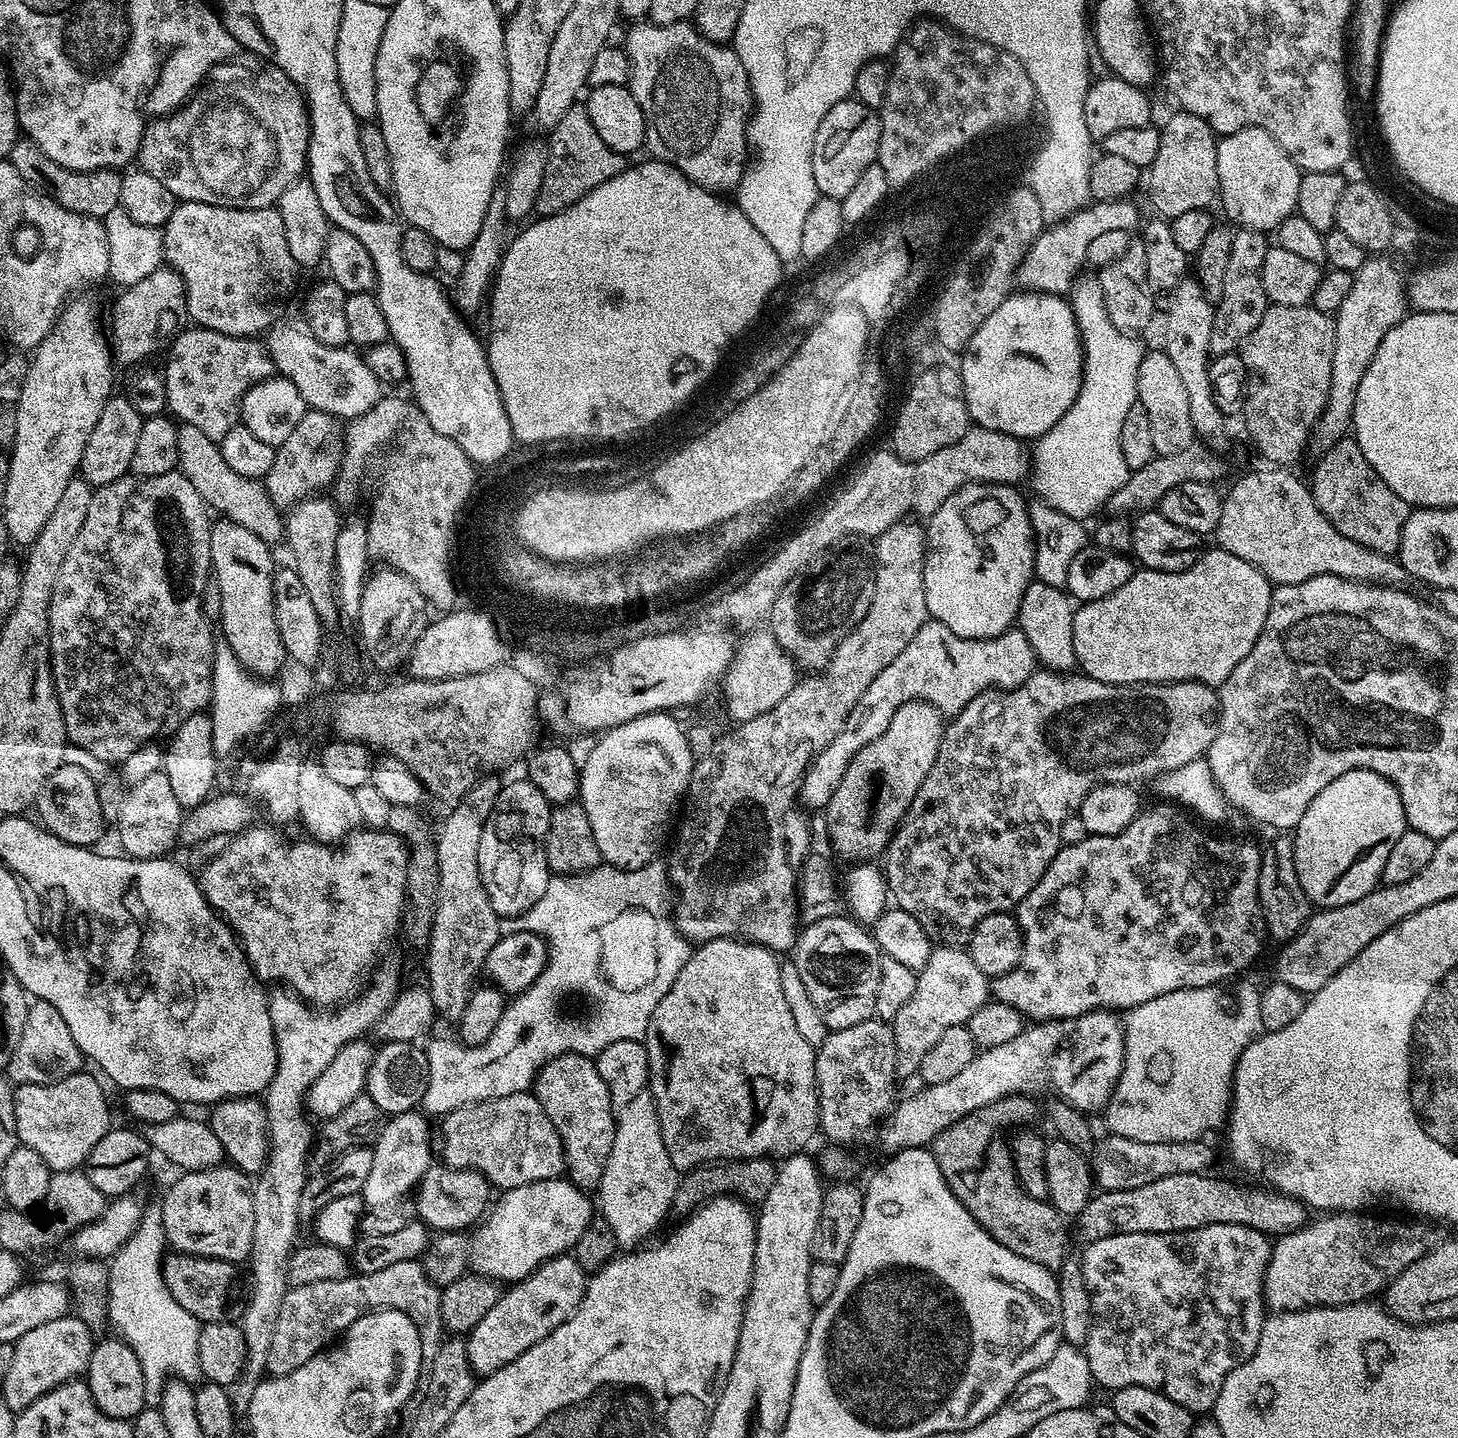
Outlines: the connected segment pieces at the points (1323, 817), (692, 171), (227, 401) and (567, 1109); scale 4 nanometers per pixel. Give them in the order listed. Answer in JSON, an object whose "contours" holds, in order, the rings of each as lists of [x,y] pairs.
{"contours":[[[[1359,768],[1334,778],[1306,806],[1306,814],[1296,823],[1292,836],[1294,866],[1308,901],[1317,909],[1337,908],[1373,892],[1381,883],[1382,866],[1386,866],[1390,850],[1407,828],[1396,785],[1382,774]]],[[[636,22],[631,27],[628,37],[622,41],[622,47],[632,63],[632,76],[628,79],[627,87],[631,88],[634,98],[638,98],[638,106],[642,106],[642,114],[648,120],[647,155],[674,166],[707,192],[731,193],[740,184],[750,160],[748,122],[754,112],[752,84],[748,81],[748,72],[742,66],[735,47],[705,40],[700,31],[688,22]]],[[[188,326],[183,332],[177,334],[171,341],[172,357],[168,365],[162,368],[166,398],[168,399],[167,411],[177,421],[194,426],[202,430],[203,434],[214,441],[226,438],[226,434],[240,419],[240,403],[246,394],[258,382],[269,380],[277,375],[276,363],[263,343],[256,338],[237,338],[216,332],[212,328],[203,326]]],[[[564,1052],[541,1065],[534,1077],[534,1095],[546,1110],[546,1118],[554,1122],[564,1147],[567,1175],[579,1188],[592,1190],[599,1185],[610,1148],[614,1146],[617,1109],[612,1106],[610,1090],[602,1082],[593,1057]]]]}

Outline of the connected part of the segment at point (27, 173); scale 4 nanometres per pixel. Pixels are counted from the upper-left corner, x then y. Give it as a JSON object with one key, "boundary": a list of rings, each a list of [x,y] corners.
{"boundary":[[[27,138],[17,139],[12,147],[10,162],[29,186],[35,186],[66,210],[74,210],[83,216],[102,218],[110,210],[120,207],[122,175],[117,169],[103,168],[97,172],[71,172],[66,166],[58,166],[54,158],[46,158],[35,142]]]}

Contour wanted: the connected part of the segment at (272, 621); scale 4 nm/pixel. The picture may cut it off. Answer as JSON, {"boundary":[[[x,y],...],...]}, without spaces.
{"boundary":[[[225,518],[218,520],[212,524],[210,558],[212,559],[211,575],[222,592],[222,612],[218,624],[219,627],[224,627],[223,639],[232,647],[238,662],[242,662],[247,672],[261,678],[275,677],[275,672],[286,664],[286,653],[282,644],[282,634],[278,632],[278,618],[276,617],[274,576],[278,564],[277,561],[272,561],[273,549],[258,534],[251,533],[238,522]]]}

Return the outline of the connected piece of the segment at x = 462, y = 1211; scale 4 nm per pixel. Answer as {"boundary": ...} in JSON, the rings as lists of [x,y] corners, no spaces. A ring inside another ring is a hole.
{"boundary":[[[434,1162],[415,1189],[416,1215],[433,1233],[464,1232],[489,1211],[492,1195],[494,1189],[481,1172],[473,1168],[449,1168],[443,1163]]]}

